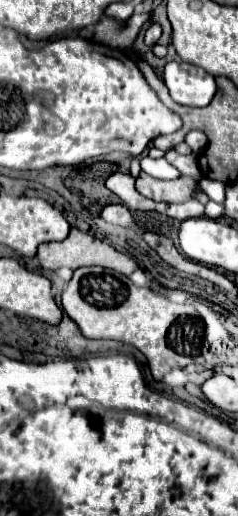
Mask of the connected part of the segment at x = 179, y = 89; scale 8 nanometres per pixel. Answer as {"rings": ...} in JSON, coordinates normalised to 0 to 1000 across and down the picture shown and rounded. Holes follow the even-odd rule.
{"rings":[[[718,118],[685,130],[685,157],[727,196],[786,207],[861,207],[903,184],[903,153],[845,130]],[[845,200],[845,203],[811,203]]]}

